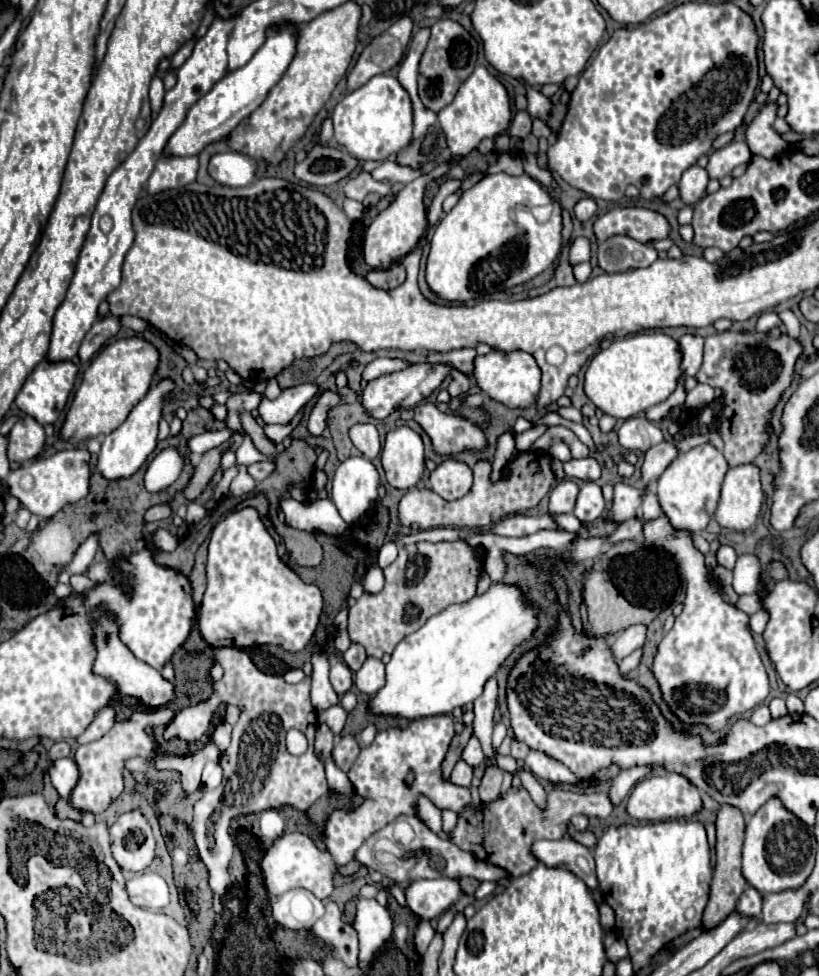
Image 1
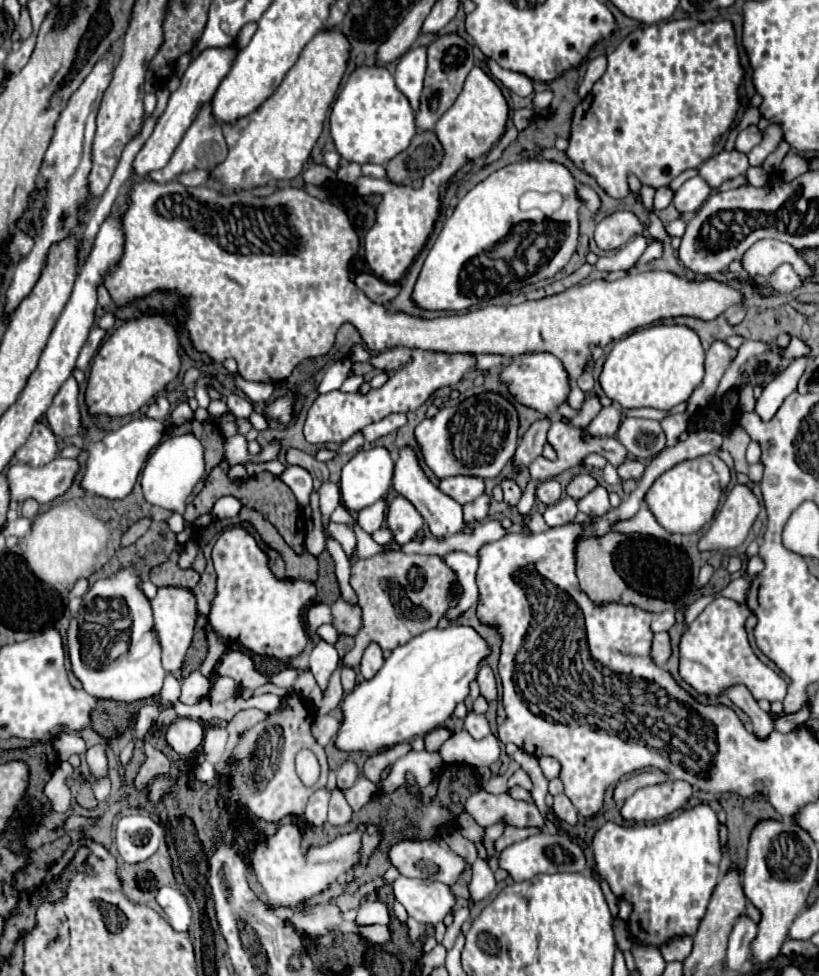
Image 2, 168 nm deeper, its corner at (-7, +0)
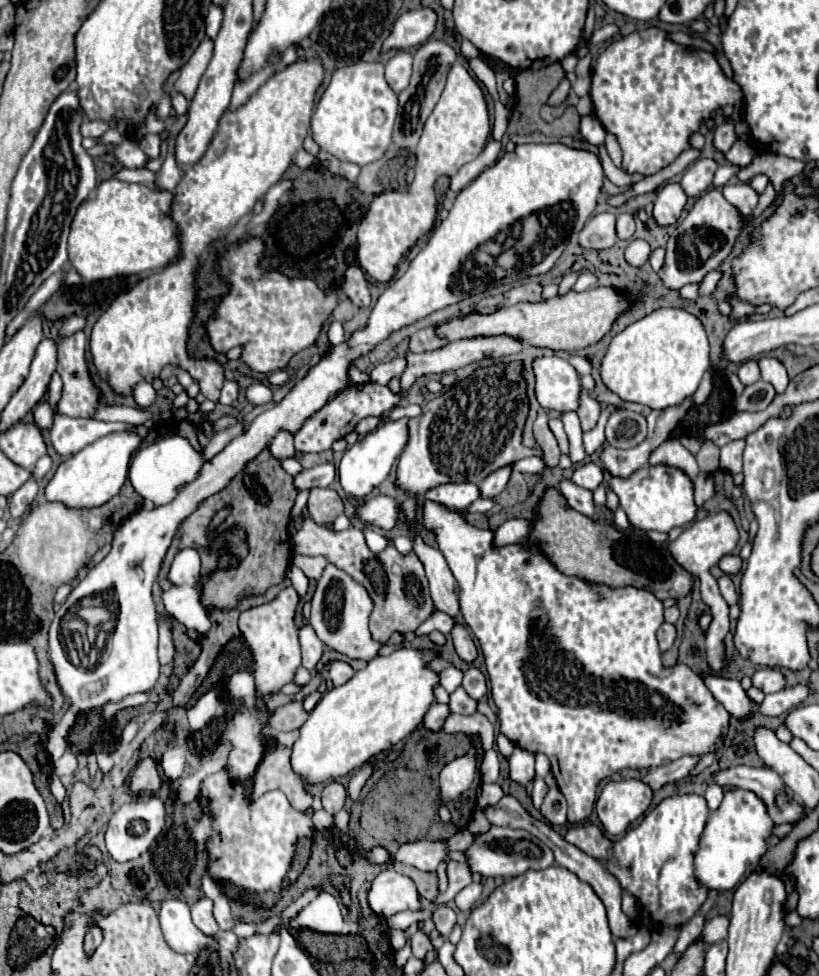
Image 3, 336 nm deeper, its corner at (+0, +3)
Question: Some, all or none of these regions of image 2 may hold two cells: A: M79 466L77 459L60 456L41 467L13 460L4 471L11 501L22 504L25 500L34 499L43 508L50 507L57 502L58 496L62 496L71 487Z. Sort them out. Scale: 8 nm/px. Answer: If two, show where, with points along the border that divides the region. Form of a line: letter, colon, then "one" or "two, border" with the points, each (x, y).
A: one

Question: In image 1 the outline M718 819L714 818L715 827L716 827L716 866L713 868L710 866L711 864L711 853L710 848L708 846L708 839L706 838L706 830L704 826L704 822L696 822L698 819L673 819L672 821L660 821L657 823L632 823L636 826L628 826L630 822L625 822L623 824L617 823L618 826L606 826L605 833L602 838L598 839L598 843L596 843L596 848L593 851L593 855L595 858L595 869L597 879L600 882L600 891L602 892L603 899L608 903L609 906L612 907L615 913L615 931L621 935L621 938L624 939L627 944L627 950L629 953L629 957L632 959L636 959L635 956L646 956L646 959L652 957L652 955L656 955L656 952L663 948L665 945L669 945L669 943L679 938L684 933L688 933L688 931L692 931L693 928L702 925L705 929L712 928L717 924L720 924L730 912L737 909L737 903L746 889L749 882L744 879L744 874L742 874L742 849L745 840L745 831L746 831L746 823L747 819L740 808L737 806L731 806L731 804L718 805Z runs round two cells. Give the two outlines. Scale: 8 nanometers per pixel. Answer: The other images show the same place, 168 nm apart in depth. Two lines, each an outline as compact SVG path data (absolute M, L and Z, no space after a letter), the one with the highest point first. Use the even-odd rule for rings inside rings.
M731 804L718 805L718 819L714 818L716 827L716 866L713 868L713 877L710 884L708 905L705 906L701 925L705 929L720 924L730 912L737 909L737 903L749 882L742 874L742 849L745 840L747 819L740 808Z
M673 819L672 821L660 821L657 823L632 823L636 826L628 826L630 822L625 822L623 824L617 823L618 826L606 826L605 833L602 838L598 839L596 843L596 848L593 851L595 858L595 869L597 879L600 882L600 891L602 892L603 899L612 907L615 913L615 931L621 935L627 944L627 950L629 957L636 959L635 956L646 956L646 959L656 955L656 952L663 948L665 945L679 938L684 933L692 931L693 928L701 925L702 917L704 914L705 906L708 905L709 895L710 895L710 884L713 877L713 867L711 864L711 853L708 846L708 839L706 838L706 830L704 822L696 822L698 819Z

